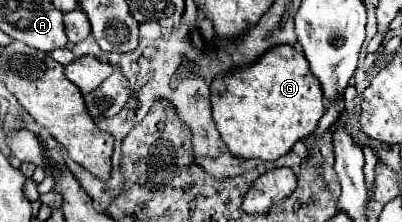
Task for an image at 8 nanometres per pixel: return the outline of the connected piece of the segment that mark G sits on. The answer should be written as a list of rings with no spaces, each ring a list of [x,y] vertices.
[[[273,46],[263,58],[219,74],[211,82],[211,106],[217,130],[229,152],[239,158],[277,160],[297,140],[307,138],[325,112],[319,80],[311,76],[299,48]]]

